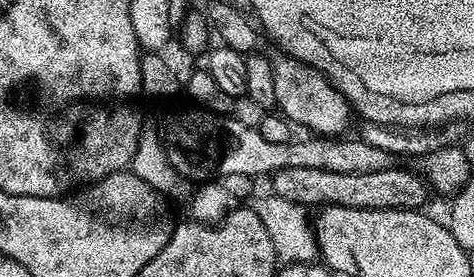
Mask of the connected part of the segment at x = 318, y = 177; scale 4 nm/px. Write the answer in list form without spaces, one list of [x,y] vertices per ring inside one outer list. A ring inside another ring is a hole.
[[[283,168],[271,175],[272,193],[306,208],[350,206],[360,210],[415,210],[424,207],[430,187],[420,173],[388,168],[367,172],[331,172],[323,168]]]

